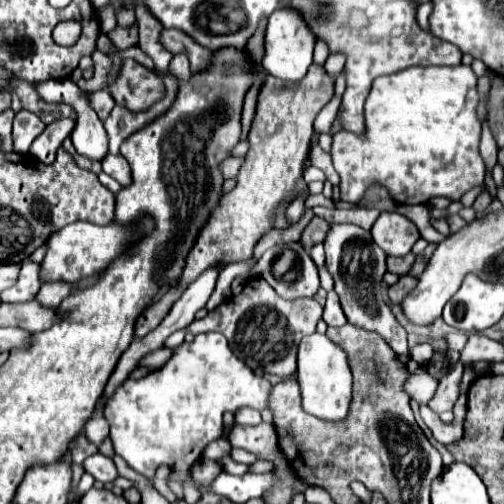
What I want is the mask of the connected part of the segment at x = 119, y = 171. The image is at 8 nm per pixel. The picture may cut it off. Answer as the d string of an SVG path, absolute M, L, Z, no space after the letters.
M108 154L108 156L104 156L102 158L102 170L108 174L108 176L112 176L114 180L118 180L122 186L126 186L126 184L130 184L130 166L128 166L128 162L126 162L126 158L124 156L114 156L114 154Z

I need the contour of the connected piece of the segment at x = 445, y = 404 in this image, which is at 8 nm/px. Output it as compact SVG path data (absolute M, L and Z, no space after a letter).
M458 362L458 364L452 364L448 368L448 374L440 380L438 384L438 390L434 394L434 398L430 400L430 408L434 412L442 412L442 410L452 410L458 394L460 394L460 378L462 378L462 372L464 372L464 366Z

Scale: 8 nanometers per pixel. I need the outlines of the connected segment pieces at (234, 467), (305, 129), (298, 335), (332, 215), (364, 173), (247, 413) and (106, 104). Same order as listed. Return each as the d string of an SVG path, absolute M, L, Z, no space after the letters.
M228 455L222 458L222 460L218 460L220 464L222 464L222 468L226 470L226 472L230 472L230 474L246 474L248 470L250 470L250 466L248 464L240 464L240 462L235 462Z
M316 64L310 66L310 72L300 82L282 82L266 76L266 84L258 96L256 118L248 134L250 150L240 168L238 184L232 192L222 198L222 208L214 212L210 224L198 236L196 246L186 260L186 268L178 286L172 286L156 304L146 308L136 322L136 338L146 336L154 330L162 318L168 314L172 304L184 294L188 284L192 284L202 272L216 266L226 266L242 260L250 260L258 240L274 228L274 212L286 202L296 200L300 194L310 196L308 186L302 182L304 164L314 136L312 124L316 114L330 102L334 94L334 82L328 78L324 68Z
M250 278L240 294L222 302L218 308L208 312L206 318L194 320L190 326L170 334L166 346L168 348L180 346L188 332L192 332L194 336L202 332L220 332L226 336L234 356L244 360L250 368L262 368L264 372L290 378L292 374L296 374L298 340L302 340L302 336L306 334L314 334L320 318L322 318L322 306L316 302L316 298L284 300L274 292L270 284L266 284L266 280Z
M316 206L314 214L322 216L326 222L352 222L352 224L358 224L358 226L370 230L380 212L376 208L354 208L354 210L336 210L334 208L334 210L330 210L324 206Z
M412 66L394 74L378 76L364 104L366 132L354 136L352 132L338 132L332 142L334 168L340 174L340 198L346 202L360 202L370 186L384 186L398 204L424 204L434 196L458 200L464 192L484 182L486 166L480 156L482 122L478 118L478 78L470 66L454 68L422 68Z
M242 408L242 412L236 412L234 420L236 420L236 424L250 424L250 426L258 426L258 424L262 422L262 416L260 416L260 412L256 412L256 410Z
M98 90L98 92L94 92L92 98L90 98L90 102L92 102L92 108L96 110L96 114L98 114L102 120L106 120L106 116L110 114L110 110L112 110L112 106L114 106L114 98L110 96L108 90Z

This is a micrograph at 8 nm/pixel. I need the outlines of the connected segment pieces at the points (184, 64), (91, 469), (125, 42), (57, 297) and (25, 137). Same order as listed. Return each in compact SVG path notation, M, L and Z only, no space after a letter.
M184 52L174 54L172 62L170 62L170 72L172 76L176 76L178 80L188 80L192 76L190 72L190 64L188 64L188 56Z
M96 452L96 454L92 454L90 458L84 460L84 470L88 474L92 474L98 482L104 482L104 484L114 482L114 478L118 476L114 462L108 456L100 454L100 452Z
M116 26L108 36L110 36L110 40L114 40L114 44L120 44L120 48L130 48L130 46L134 46L138 42L136 26L132 26L132 28Z
M42 284L36 302L40 302L44 308L58 308L58 304L70 294L74 284Z
M20 110L16 112L14 118L14 130L12 130L12 140L14 140L14 152L22 152L26 154L30 150L30 144L34 142L34 138L38 134L42 134L42 130L46 128L46 124L32 112L28 110Z

